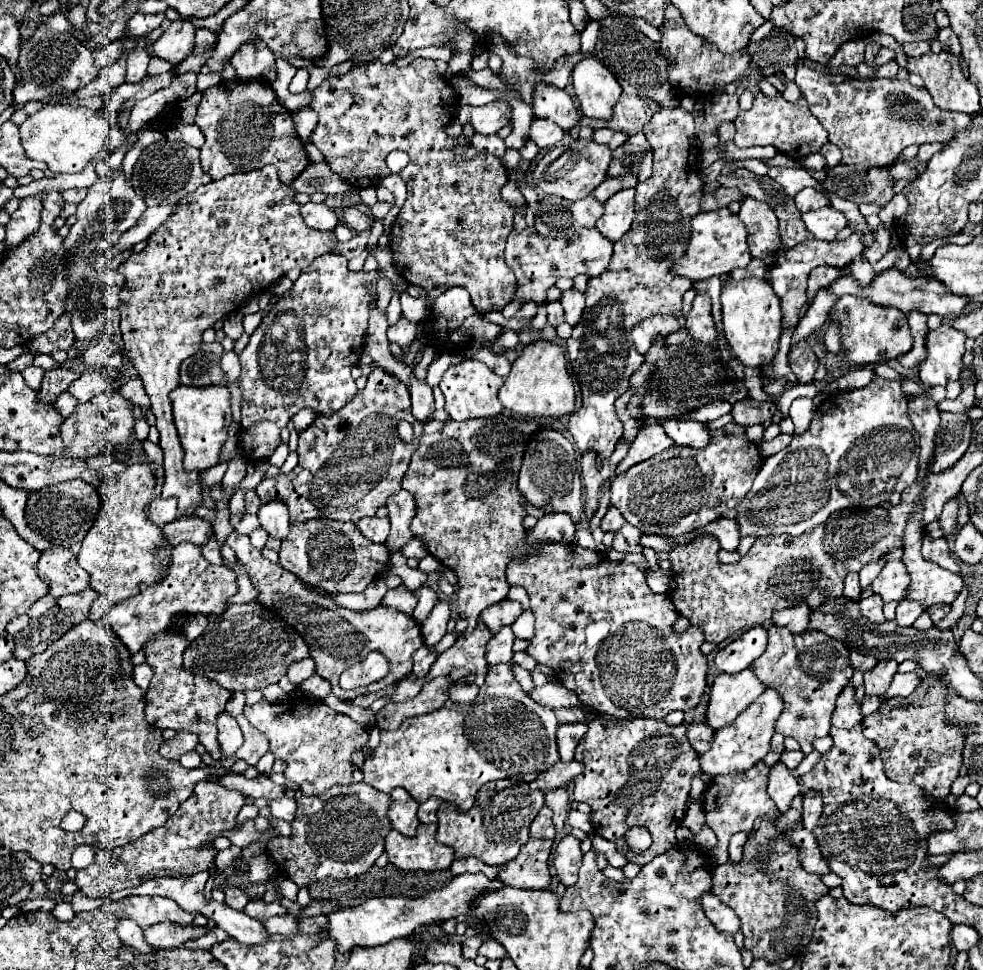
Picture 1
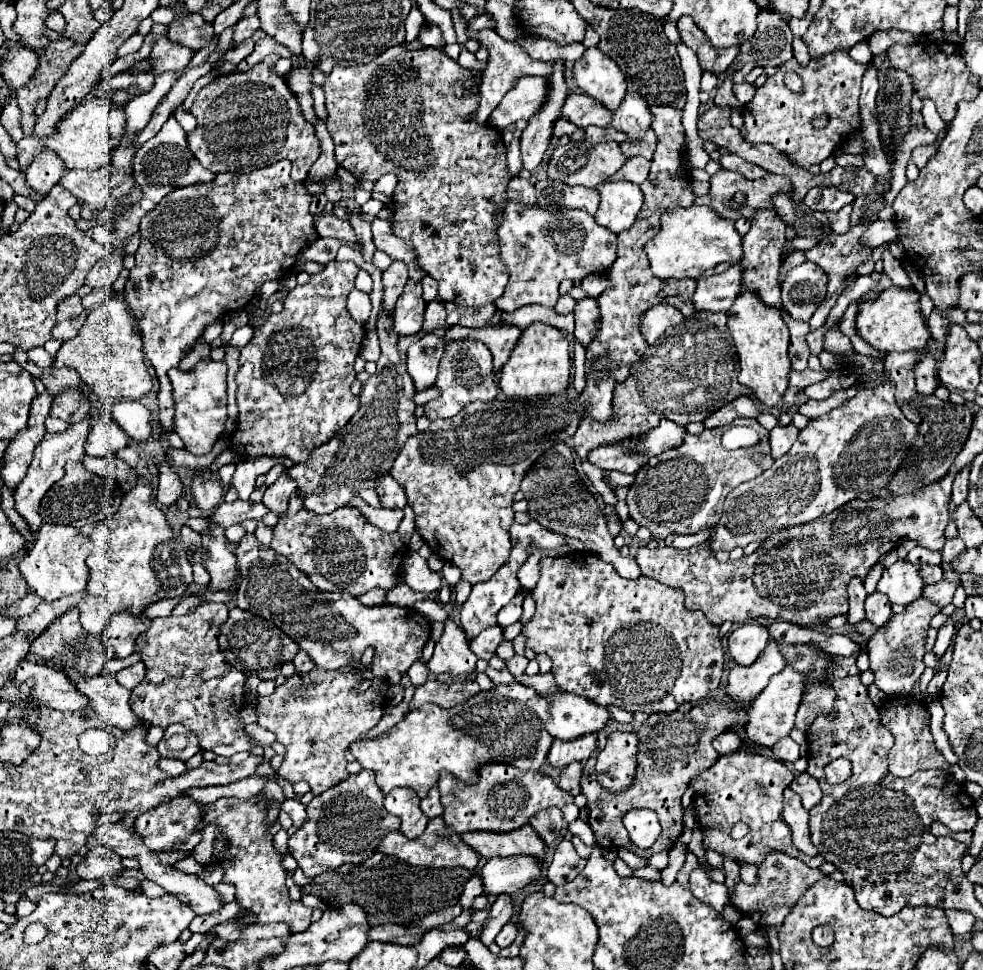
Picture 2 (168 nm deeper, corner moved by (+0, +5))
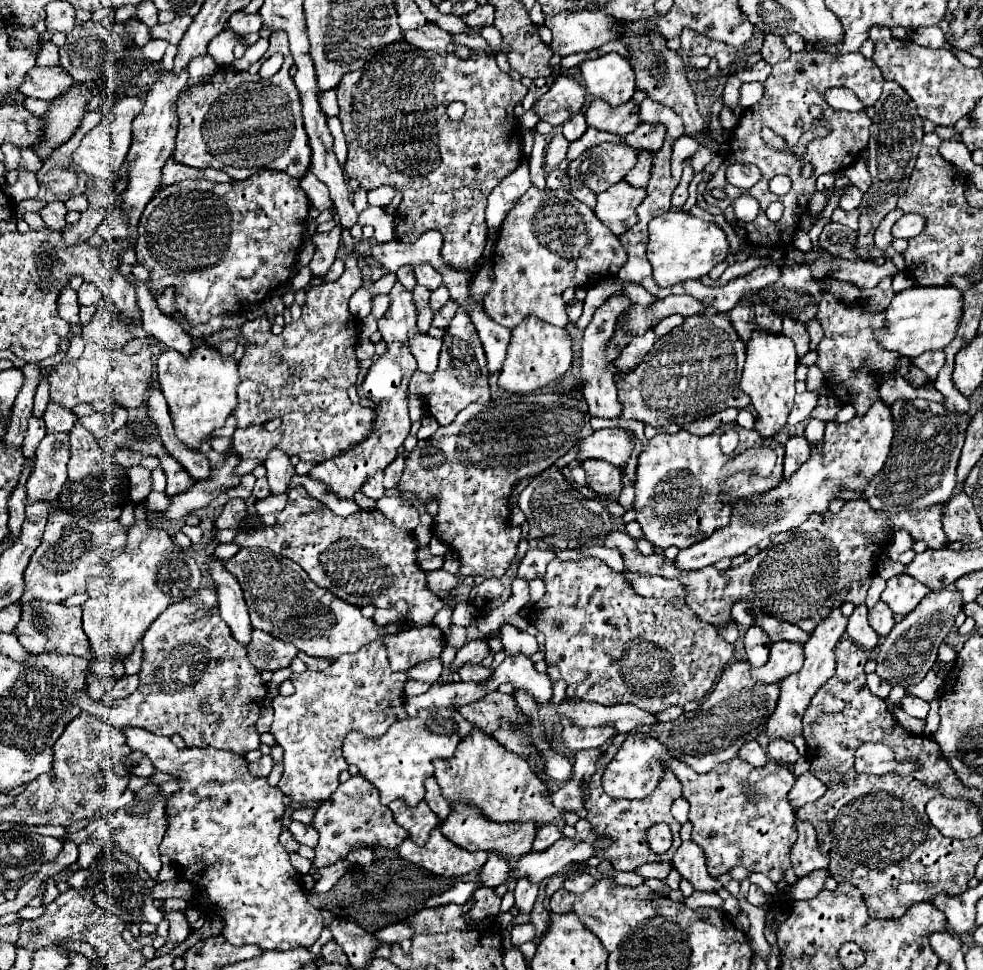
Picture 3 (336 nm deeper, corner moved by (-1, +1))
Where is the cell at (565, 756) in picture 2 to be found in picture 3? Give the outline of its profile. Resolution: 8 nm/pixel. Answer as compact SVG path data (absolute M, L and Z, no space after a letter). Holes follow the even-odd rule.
M560 718L560 726L562 726L560 736L564 740L564 746L572 752L580 752L586 748L602 748L616 734L616 728L612 724L582 728L576 726L570 718Z

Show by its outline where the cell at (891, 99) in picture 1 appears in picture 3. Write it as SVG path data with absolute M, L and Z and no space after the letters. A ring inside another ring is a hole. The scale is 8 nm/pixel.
M790 34L790 36L784 36L784 44L792 50L792 52L802 52L806 48L806 42L800 34Z

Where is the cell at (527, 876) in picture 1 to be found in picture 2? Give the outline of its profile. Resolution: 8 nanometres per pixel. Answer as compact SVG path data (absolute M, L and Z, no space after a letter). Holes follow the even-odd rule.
M529 824L509 834L465 834L463 842L469 844L481 858L531 856L541 860L547 848Z

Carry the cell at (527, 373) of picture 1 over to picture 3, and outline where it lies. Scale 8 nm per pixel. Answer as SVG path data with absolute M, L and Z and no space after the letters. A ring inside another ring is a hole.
M526 316L512 330L512 342L508 346L508 356L500 372L498 384L500 388L512 394L538 392L544 386L552 384L554 380L562 378L568 372L570 364L572 364L572 340L566 328L556 328L536 316Z

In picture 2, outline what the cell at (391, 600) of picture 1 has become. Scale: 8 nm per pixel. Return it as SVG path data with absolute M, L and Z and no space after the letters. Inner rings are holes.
M407 550L403 564L401 564L401 578L403 582L413 590L413 592L425 592L431 594L435 590L439 590L443 586L443 580L439 576L439 572L429 570L427 560L423 560L417 552Z

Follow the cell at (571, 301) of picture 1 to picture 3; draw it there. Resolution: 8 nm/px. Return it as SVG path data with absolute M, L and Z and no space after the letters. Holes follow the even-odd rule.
M616 294L612 298L608 298L606 304L602 304L592 322L588 324L586 332L584 332L584 338L582 338L582 368L580 368L580 374L582 374L582 382L584 382L584 398L588 402L588 408L590 408L590 416L594 418L610 418L610 420L620 420L620 414L622 414L622 404L618 402L618 396L616 396L616 384L614 384L614 376L610 372L606 372L606 342L610 340L610 334L614 332L614 324L618 320L620 314L624 314L628 310L632 302L624 296L624 294Z

